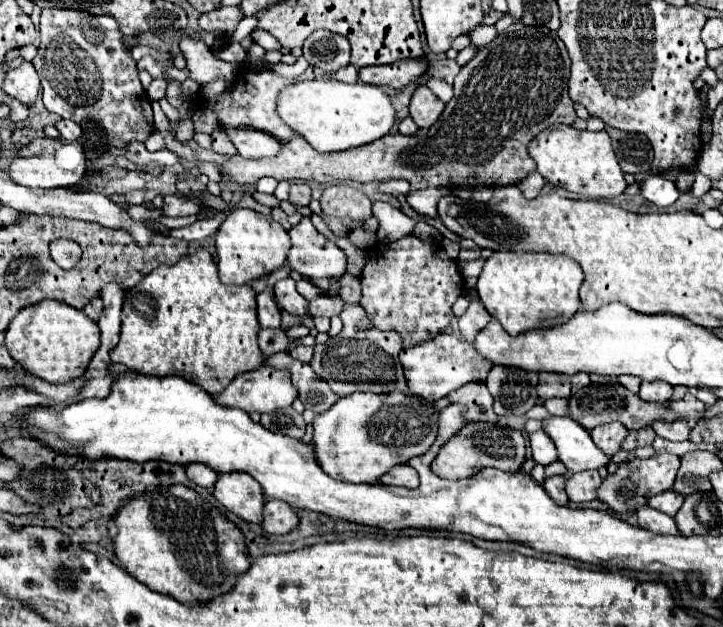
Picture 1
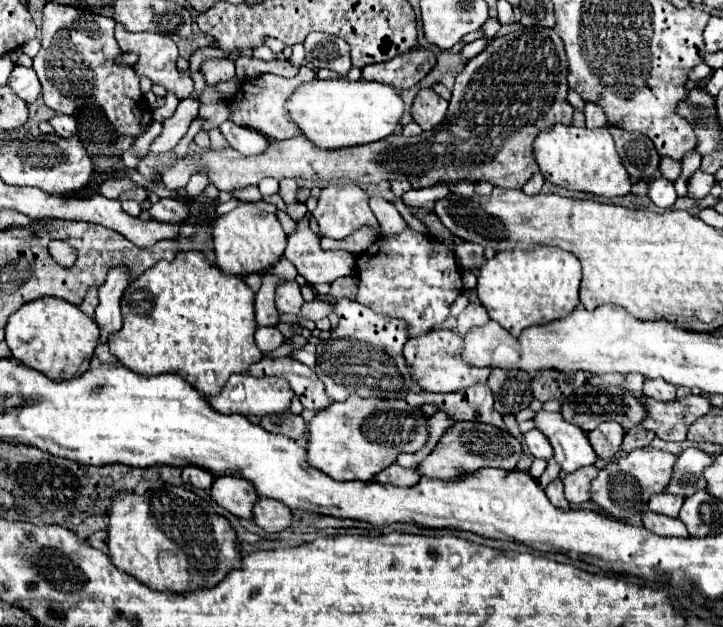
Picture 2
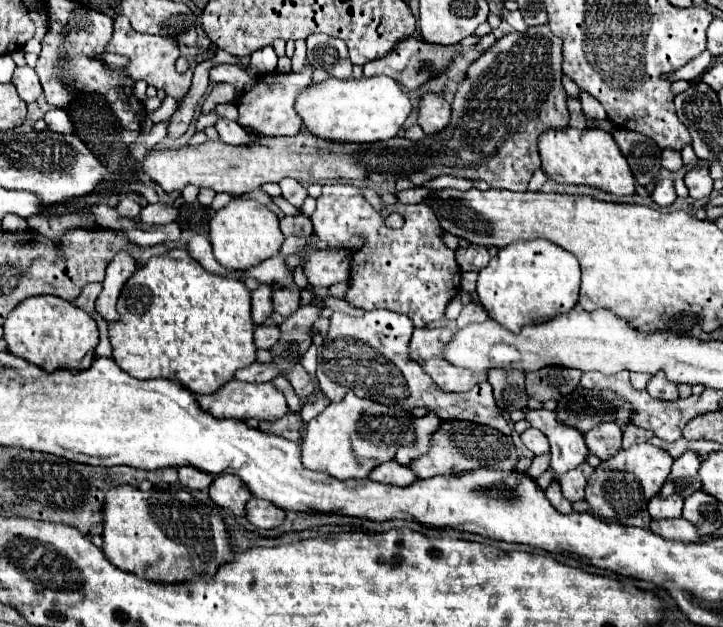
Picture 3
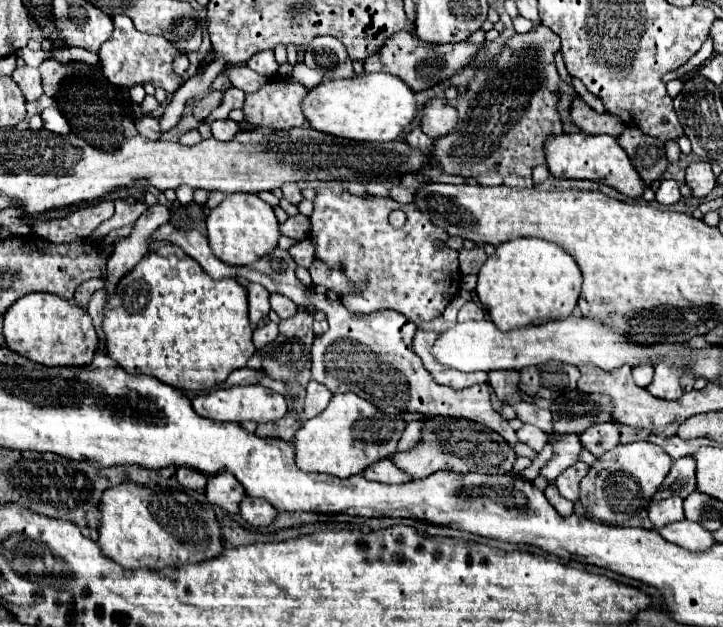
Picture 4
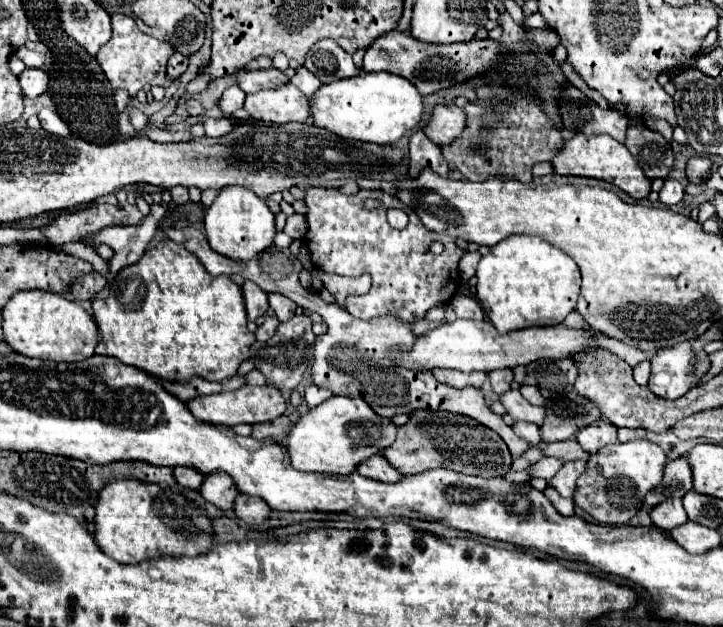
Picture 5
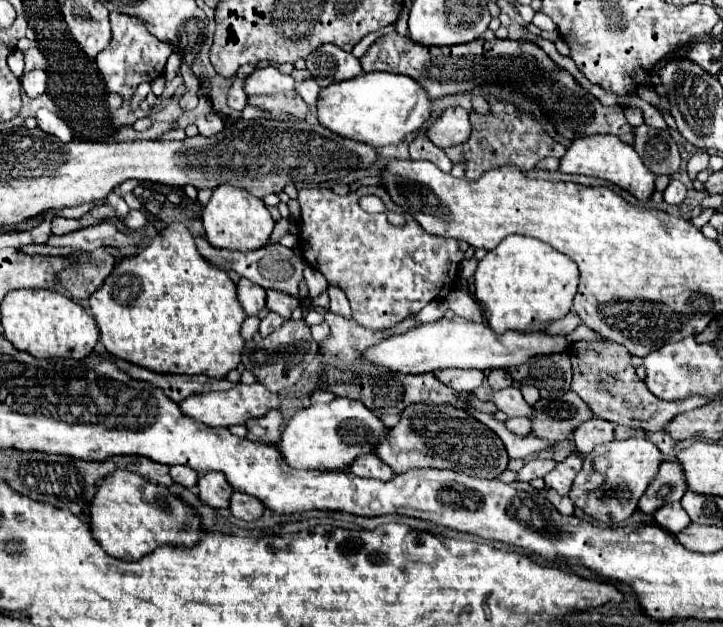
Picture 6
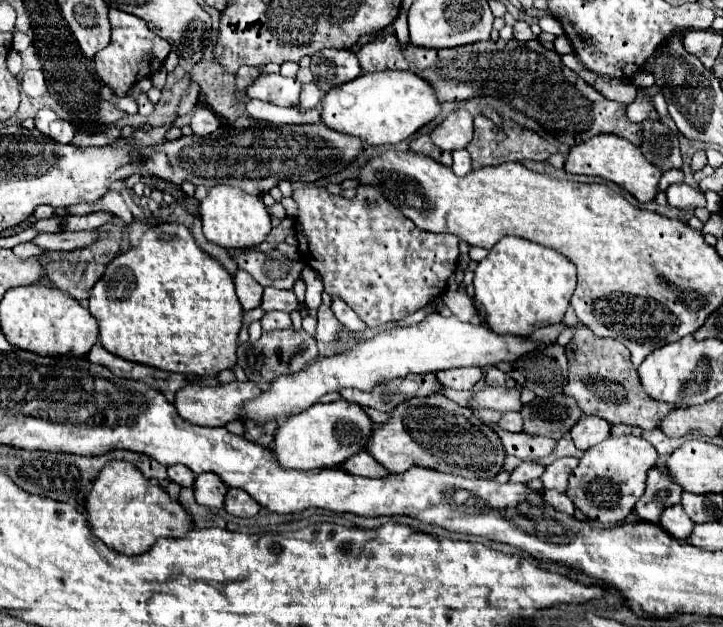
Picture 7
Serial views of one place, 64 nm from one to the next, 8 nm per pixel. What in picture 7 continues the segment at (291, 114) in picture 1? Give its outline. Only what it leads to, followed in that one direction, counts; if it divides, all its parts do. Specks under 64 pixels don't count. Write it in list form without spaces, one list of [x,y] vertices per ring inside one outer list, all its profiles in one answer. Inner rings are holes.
[[[388,70],[388,72],[370,72],[362,74],[340,88],[332,88],[322,98],[322,122],[350,136],[360,138],[368,146],[398,144],[412,136],[418,128],[434,120],[440,112],[440,102],[432,86],[412,72]]]

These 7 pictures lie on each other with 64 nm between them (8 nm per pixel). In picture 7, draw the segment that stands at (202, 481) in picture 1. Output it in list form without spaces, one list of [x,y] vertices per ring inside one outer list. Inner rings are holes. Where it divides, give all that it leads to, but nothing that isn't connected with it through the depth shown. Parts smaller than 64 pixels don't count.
[[[184,464],[168,466],[168,476],[170,476],[172,482],[176,482],[180,486],[186,486],[186,488],[192,488],[194,480],[196,480],[196,474],[190,468],[186,468]]]

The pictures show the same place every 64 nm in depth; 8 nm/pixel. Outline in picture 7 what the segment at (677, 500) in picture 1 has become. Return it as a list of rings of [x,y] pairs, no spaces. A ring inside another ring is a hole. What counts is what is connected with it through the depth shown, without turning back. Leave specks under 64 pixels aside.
[[[680,504],[668,506],[662,514],[660,514],[660,526],[672,534],[678,540],[686,540],[694,528],[694,522],[690,520],[690,516],[684,512],[684,508]]]

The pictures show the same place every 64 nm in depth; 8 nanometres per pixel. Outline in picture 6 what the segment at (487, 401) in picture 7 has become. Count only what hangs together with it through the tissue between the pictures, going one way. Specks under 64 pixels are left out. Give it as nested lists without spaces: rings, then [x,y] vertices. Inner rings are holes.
[[[510,386],[498,392],[492,392],[490,402],[494,402],[498,406],[498,410],[506,412],[510,418],[514,416],[524,416],[524,418],[532,418],[532,406],[528,406],[520,394],[518,388]]]

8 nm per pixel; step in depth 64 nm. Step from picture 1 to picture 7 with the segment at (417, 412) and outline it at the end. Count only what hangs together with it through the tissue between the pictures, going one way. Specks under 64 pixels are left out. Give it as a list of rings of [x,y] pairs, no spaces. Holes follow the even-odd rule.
[[[344,398],[330,404],[312,404],[304,412],[290,416],[276,430],[274,438],[274,456],[280,460],[282,468],[290,470],[318,470],[318,468],[336,468],[348,456],[366,450],[368,436],[374,432],[374,424],[370,416],[362,410],[362,406],[348,402]]]

